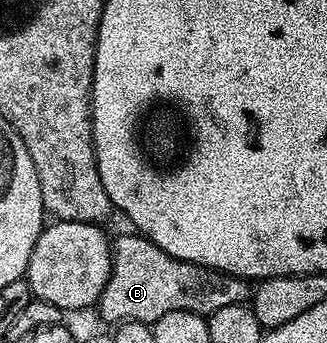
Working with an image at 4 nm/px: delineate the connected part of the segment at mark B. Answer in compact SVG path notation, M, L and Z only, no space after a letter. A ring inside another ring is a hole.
M130 235L114 237L111 246L109 282L97 305L98 313L108 325L118 326L125 322L152 325L161 314L169 314L169 310L189 310L209 317L221 310L221 306L242 304L248 299L248 281L239 276L178 260L162 252L147 237Z

